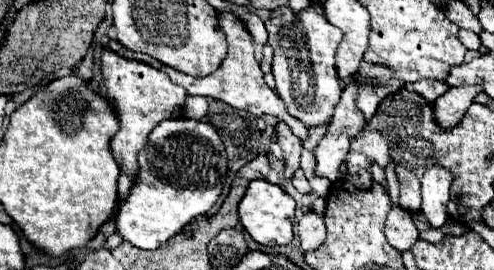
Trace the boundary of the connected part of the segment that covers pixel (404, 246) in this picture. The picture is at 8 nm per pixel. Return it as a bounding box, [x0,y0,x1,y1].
[385,205,419,251]

